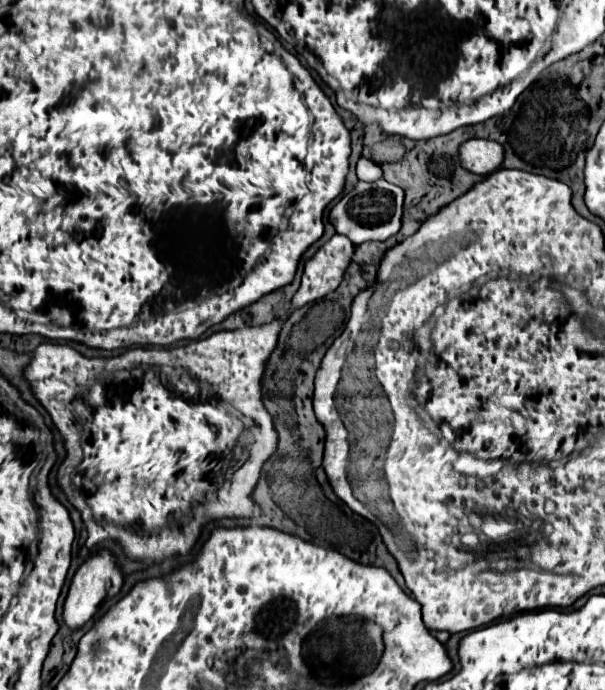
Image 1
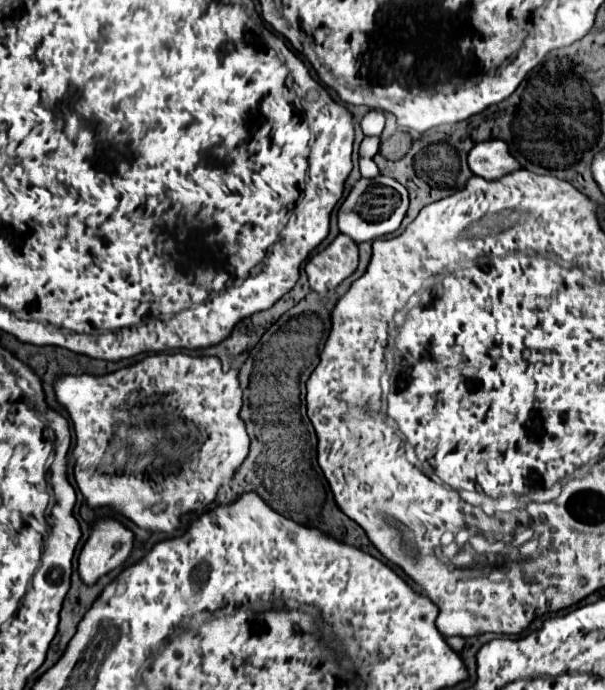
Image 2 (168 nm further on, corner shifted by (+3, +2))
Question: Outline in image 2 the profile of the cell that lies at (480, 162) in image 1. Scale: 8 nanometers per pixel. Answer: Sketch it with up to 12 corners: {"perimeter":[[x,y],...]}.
{"perimeter":[[499,139],[477,143],[467,163],[475,175],[499,179],[519,169]]}

